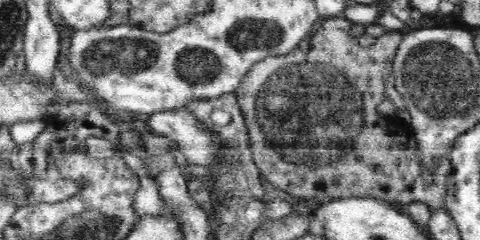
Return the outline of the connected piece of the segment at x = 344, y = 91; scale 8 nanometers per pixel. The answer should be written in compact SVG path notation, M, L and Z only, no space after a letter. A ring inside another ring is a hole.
M329 17L323 20L321 28L317 30L313 36L309 34L300 42L300 47L296 51L291 51L282 55L267 56L266 59L256 62L245 74L241 81L240 87L233 92L236 95L243 118L248 130L248 141L253 160L263 175L263 179L269 184L273 185L277 189L281 189L293 196L298 196L302 199L314 198L318 201L318 204L331 202L335 199L344 199L355 197L371 197L385 201L390 205L397 206L399 208L405 206L407 203L413 201L421 201L421 203L427 205L430 209L438 209L444 207L444 196L447 192L448 181L447 176L451 170L451 163L449 159L441 159L436 167L429 171L423 167L421 159L417 158L418 148L395 148L395 150L387 150L387 148L359 148L357 142L353 146L353 138L361 136L365 126L369 126L369 122L387 122L388 117L383 117L378 111L377 106L387 98L385 93L385 84L389 78L389 74L392 72L392 64L395 58L398 46L404 37L404 30L398 25L390 23L388 25L388 33L380 36L375 44L363 47L359 45L358 38L349 34L352 22L345 17Z

